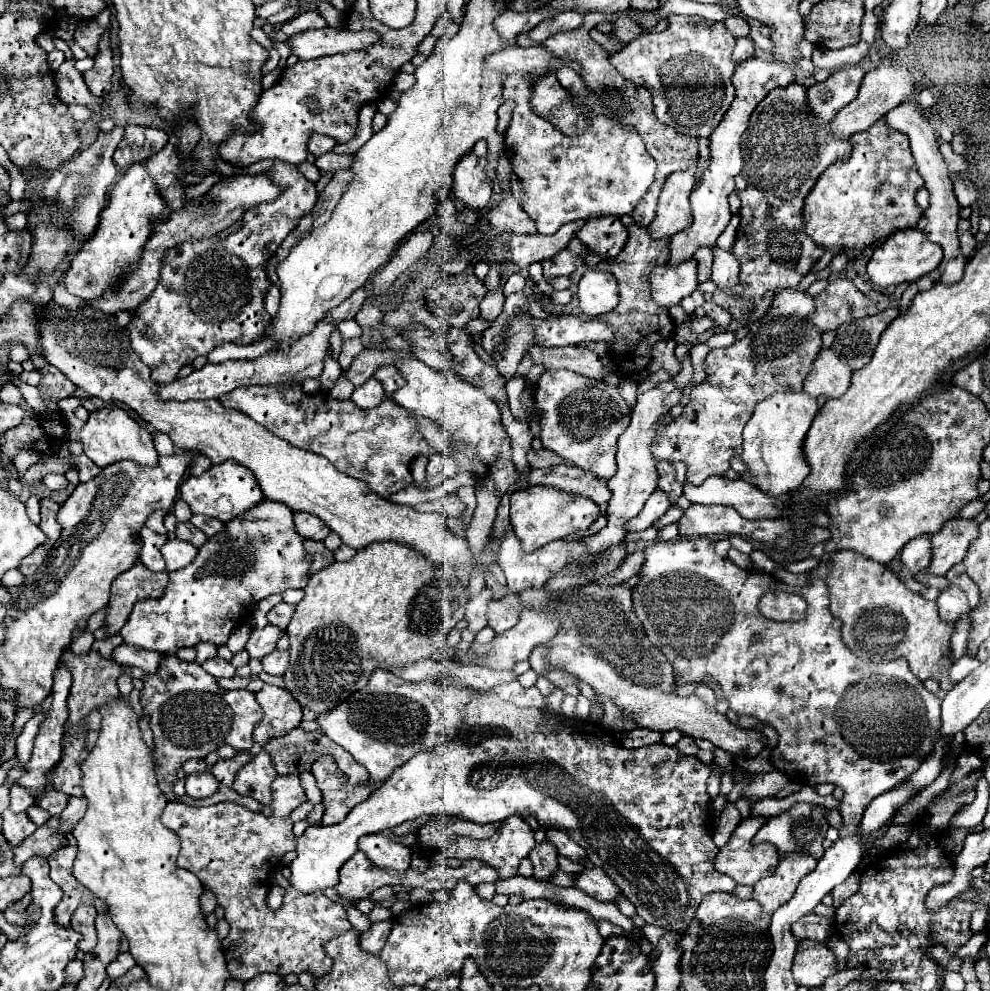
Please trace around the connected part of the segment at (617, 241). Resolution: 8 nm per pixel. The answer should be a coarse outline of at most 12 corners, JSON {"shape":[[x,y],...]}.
{"shape":[[619,217],[585,221],[577,237],[601,259],[621,253],[627,227]]}

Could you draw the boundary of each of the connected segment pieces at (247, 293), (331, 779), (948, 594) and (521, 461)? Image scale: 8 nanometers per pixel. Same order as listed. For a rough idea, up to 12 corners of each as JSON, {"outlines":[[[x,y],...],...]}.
{"outlines":[[[295,165],[223,241],[165,257],[127,327],[153,381],[273,319],[265,267],[317,201]],[[331,757],[311,773],[325,805],[321,825],[341,823],[375,785],[349,787]],[[957,585],[941,591],[937,605],[945,623],[957,623],[971,613]],[[501,405],[503,425],[511,439],[513,463],[529,467],[527,451],[533,435],[529,419],[519,421]]]}

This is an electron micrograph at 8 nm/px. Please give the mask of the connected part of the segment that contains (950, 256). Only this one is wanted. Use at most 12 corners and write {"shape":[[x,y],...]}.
{"shape":[[915,103],[885,119],[911,141],[929,191],[923,229],[943,247],[939,281],[961,281],[959,203],[935,131]]}

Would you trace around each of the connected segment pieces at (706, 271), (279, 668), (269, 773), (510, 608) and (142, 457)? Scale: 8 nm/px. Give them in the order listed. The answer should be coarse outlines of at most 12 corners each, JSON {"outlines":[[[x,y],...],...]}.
{"outlines":[[[701,247],[693,255],[699,281],[711,277],[713,249]],[[287,651],[263,657],[263,671],[281,677],[289,665]],[[261,751],[237,773],[233,789],[271,805],[277,771]],[[517,597],[489,601],[489,627],[503,633],[517,623]],[[117,405],[91,413],[81,431],[99,467],[131,459],[157,465],[151,433]]]}

